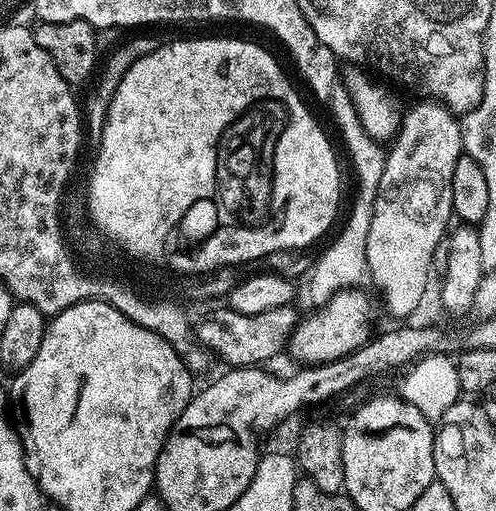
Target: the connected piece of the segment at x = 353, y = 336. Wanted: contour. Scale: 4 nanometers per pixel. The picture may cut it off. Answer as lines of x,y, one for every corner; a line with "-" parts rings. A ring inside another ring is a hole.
342,289
336,291
325,303
316,308
314,315
300,320
287,342
287,355
297,365
317,367
320,363
330,363
339,357
347,357
355,353
363,345
367,345
375,334
373,328
373,303
361,289

